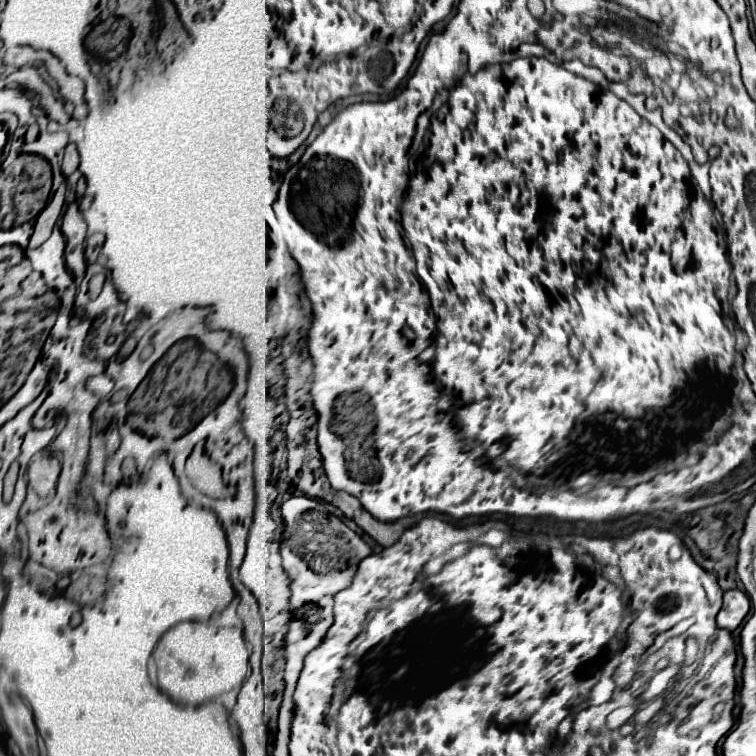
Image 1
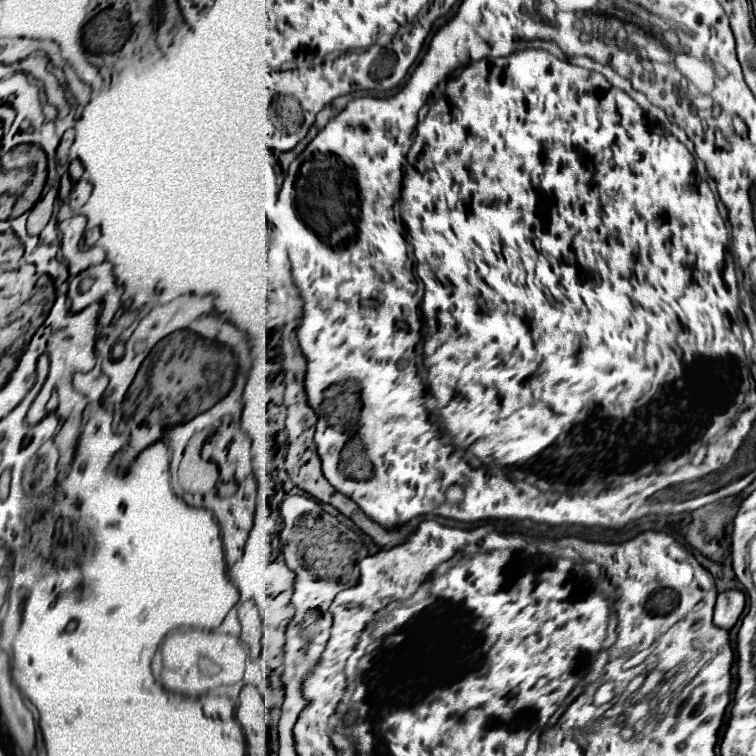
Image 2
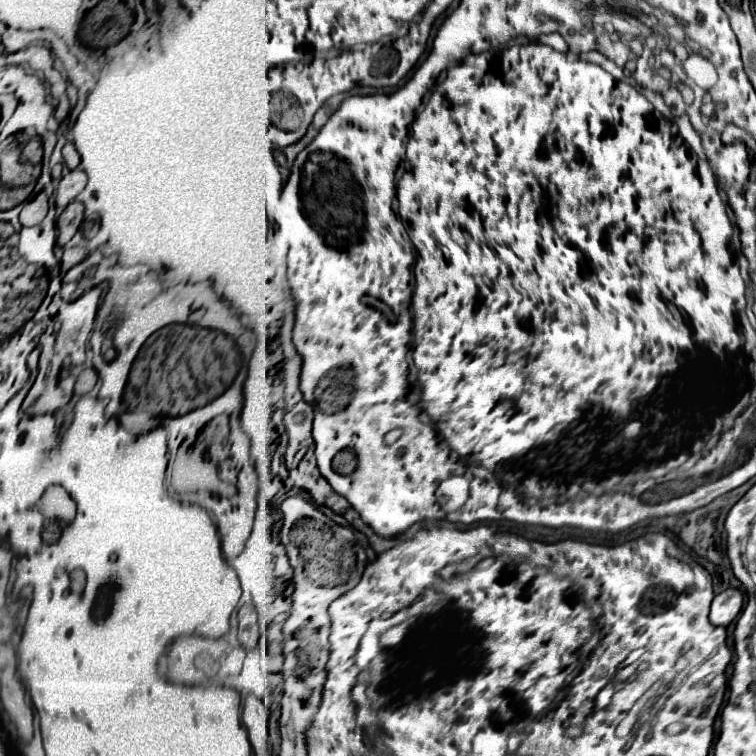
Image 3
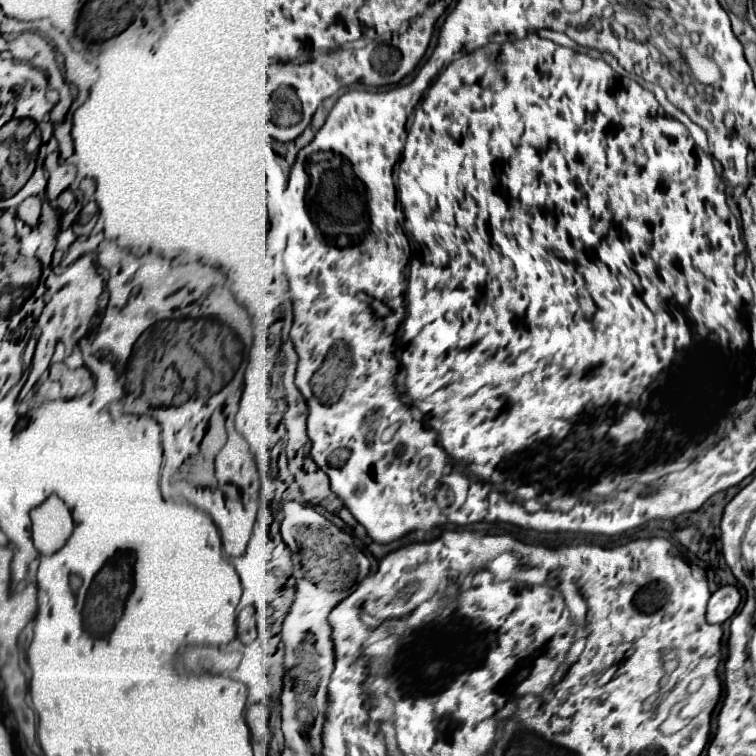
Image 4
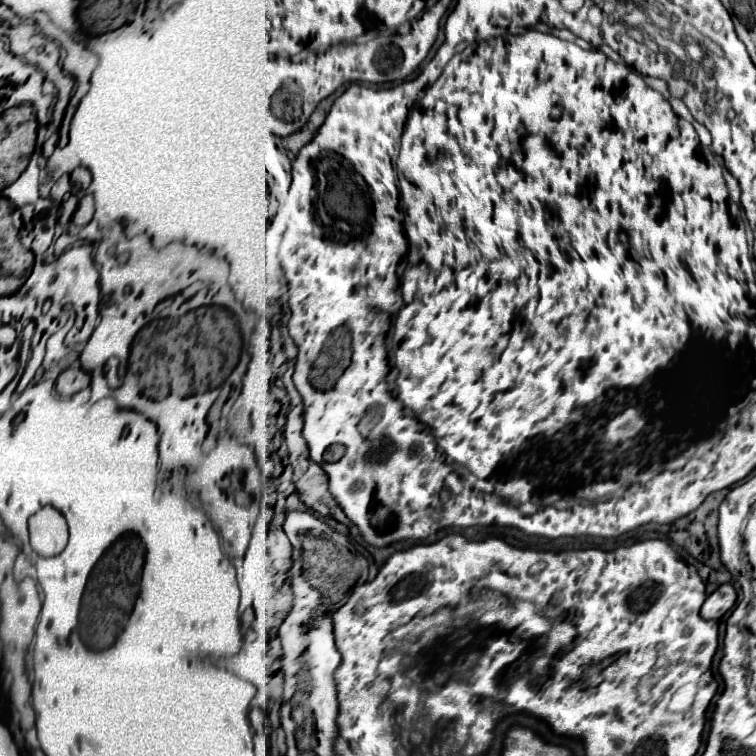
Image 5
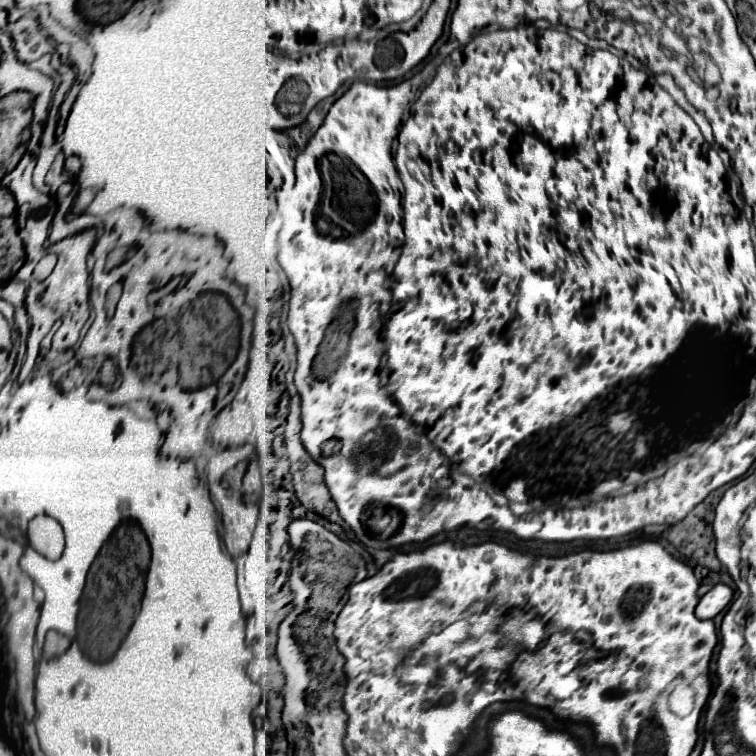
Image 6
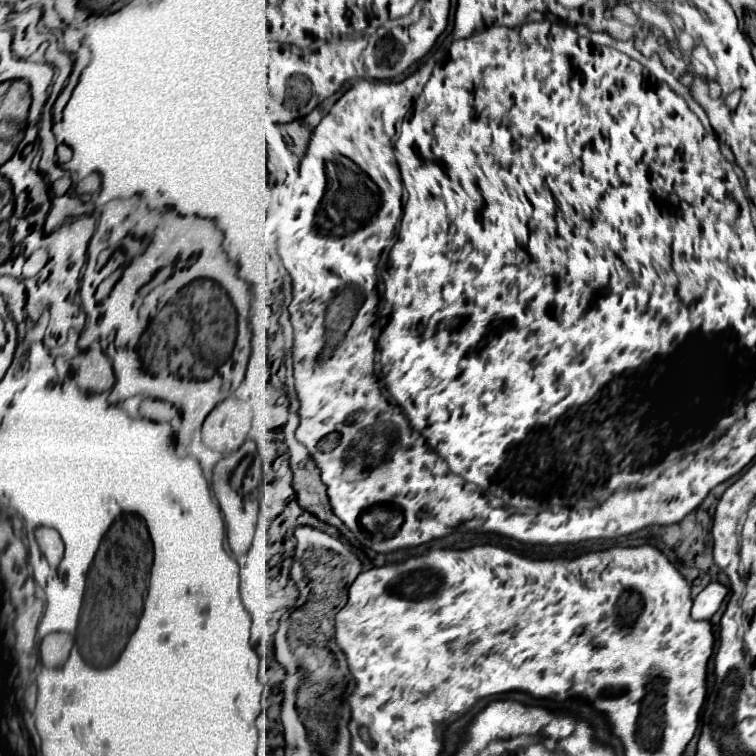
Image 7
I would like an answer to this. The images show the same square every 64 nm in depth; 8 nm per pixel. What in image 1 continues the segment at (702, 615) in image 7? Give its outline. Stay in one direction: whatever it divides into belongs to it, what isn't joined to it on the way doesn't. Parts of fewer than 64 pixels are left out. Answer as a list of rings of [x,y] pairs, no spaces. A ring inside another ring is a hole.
[[[740,590],[724,592],[724,606],[716,618],[718,626],[728,632],[734,632],[742,624],[748,610],[750,610],[750,600],[744,592],[740,592]]]

